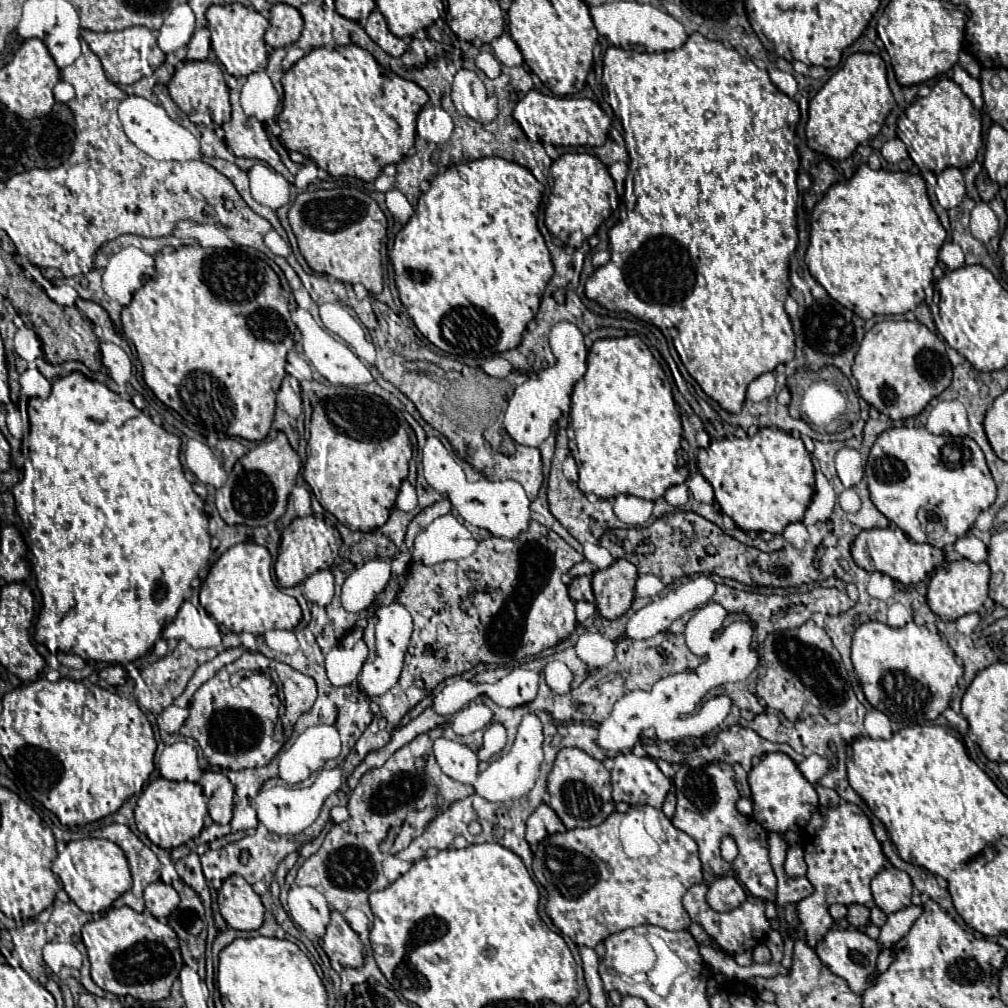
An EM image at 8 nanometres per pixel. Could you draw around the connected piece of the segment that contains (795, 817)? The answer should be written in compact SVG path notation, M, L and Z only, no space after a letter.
M782 752L766 754L748 774L748 784L752 790L752 818L766 830L776 834L796 832L800 834L808 822L812 812L818 808L818 796L814 786L802 776L798 766Z

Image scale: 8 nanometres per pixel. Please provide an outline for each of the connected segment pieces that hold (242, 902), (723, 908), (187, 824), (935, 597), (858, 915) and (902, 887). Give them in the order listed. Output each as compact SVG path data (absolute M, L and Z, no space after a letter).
M230 876L222 882L218 910L234 930L258 930L264 922L262 900L242 876Z
M734 876L716 878L706 892L706 902L716 912L728 912L746 900L746 892Z
M156 778L152 780L146 790L140 794L136 808L134 808L134 818L136 818L136 828L148 836L148 840L160 848L172 850L188 840L196 840L198 834L204 828L204 816L208 814L206 808L206 796L202 792L200 784L194 782L172 782L166 778Z
M962 558L948 566L940 566L932 574L930 584L928 584L928 594L926 594L928 606L944 622L952 622L970 612L978 612L984 600L988 598L988 580L990 580L990 568L984 562L976 564L976 562Z
M852 904L852 906L848 908L846 920L848 920L850 926L854 926L854 928L866 928L868 922L870 922L870 910L868 910L866 906Z
M886 866L880 874L876 874L872 882L872 896L876 906L886 914L894 914L910 906L912 896L910 876L894 866Z

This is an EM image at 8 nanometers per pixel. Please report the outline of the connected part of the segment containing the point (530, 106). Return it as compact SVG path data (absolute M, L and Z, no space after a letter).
M530 90L514 108L514 120L520 124L530 142L554 146L602 146L610 130L606 112L586 98L560 98Z

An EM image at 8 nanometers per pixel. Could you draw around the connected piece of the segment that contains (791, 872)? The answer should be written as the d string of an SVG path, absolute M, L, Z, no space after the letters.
M800 846L788 848L788 858L784 864L784 870L788 876L804 876L806 874L806 862L804 862L804 852Z

